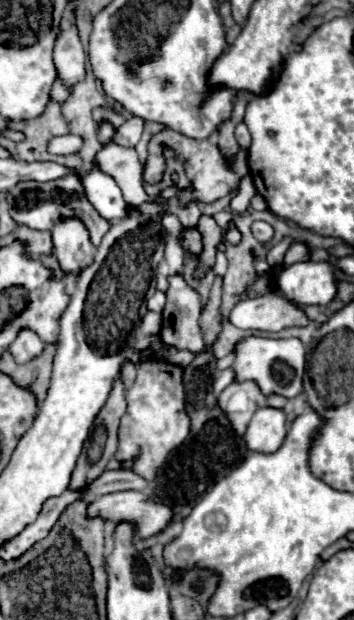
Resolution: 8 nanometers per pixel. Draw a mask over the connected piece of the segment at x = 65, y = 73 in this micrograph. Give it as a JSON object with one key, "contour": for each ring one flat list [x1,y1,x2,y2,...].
{"contour":[[72,24,72,26,62,30,62,34,54,46,54,66,56,66,58,78,66,86,74,88,86,76,84,62,86,62,86,54,84,54,84,48,80,44,76,26]]}

